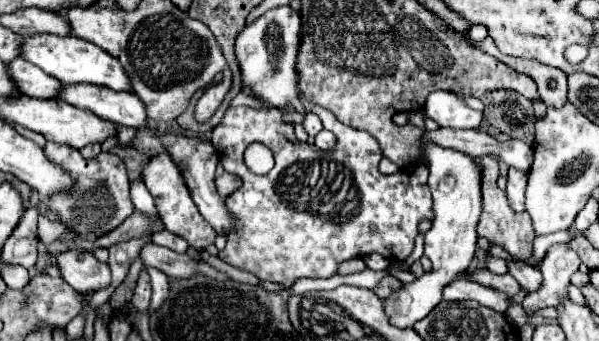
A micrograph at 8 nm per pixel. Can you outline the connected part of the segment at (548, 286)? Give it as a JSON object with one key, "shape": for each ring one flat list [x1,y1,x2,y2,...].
{"shape":[[554,245,546,251,540,271,542,271,542,287,538,291,532,291,526,295,522,307,528,311,540,309,540,307,558,307,562,299,568,297,570,277,578,271,580,257,568,247,568,245]]}

